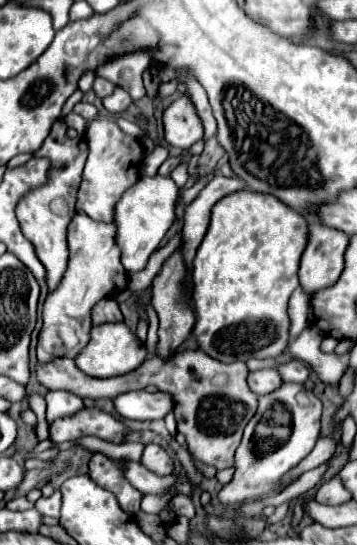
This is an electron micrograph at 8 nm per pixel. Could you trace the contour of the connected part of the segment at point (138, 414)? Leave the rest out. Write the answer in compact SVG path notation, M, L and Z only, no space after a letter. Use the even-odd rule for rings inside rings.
M125 392L113 402L117 412L129 420L163 420L169 412L175 410L175 400L167 392Z

